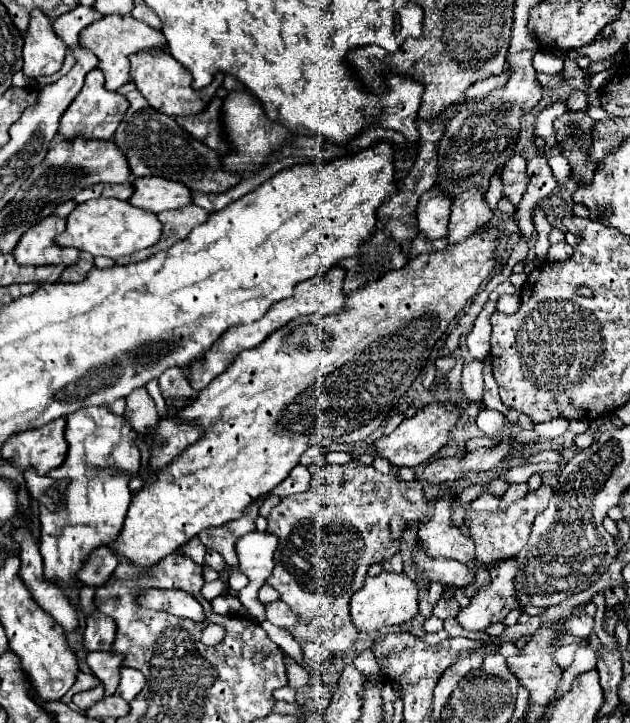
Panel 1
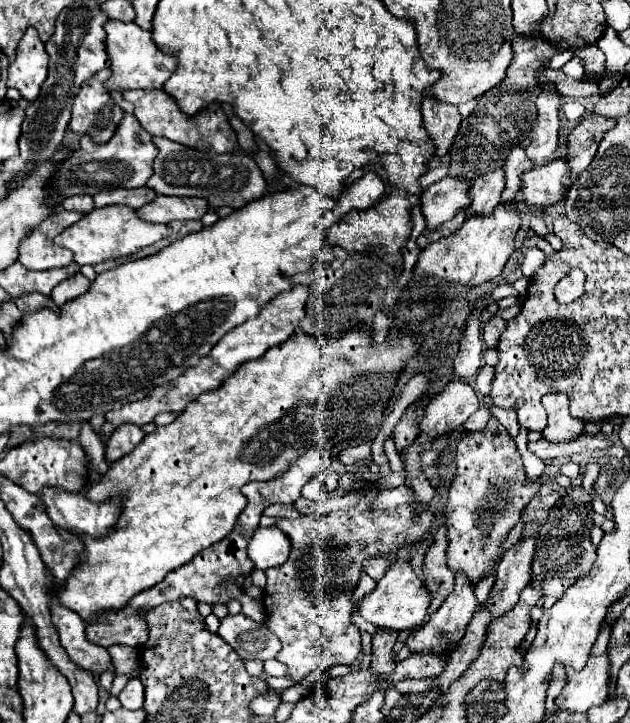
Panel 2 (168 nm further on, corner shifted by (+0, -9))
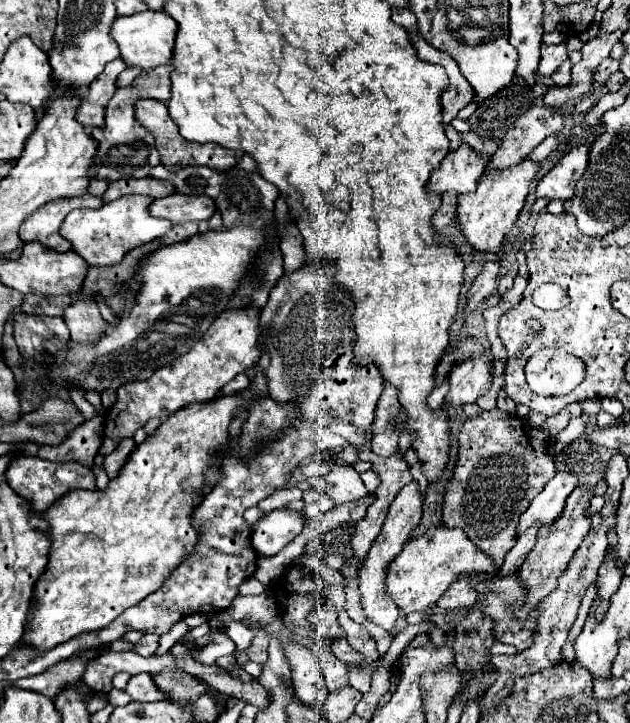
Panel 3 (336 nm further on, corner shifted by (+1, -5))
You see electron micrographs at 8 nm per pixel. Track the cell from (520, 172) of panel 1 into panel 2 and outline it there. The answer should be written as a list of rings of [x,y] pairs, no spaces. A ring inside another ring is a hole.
[[[557,159],[539,169],[533,167],[521,175],[521,185],[521,199],[525,205],[555,205],[565,197],[565,189],[571,185],[569,165],[565,159]]]

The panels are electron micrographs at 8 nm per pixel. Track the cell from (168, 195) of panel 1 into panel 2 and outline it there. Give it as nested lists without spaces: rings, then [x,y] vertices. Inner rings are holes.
[[[159,195],[153,203],[137,209],[139,219],[151,223],[171,223],[175,219],[201,219],[209,209],[205,199],[197,197],[163,197]]]

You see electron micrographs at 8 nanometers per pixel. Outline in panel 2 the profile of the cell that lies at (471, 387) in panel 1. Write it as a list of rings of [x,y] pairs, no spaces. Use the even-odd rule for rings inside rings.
[[[475,313],[467,319],[467,329],[463,337],[463,345],[459,347],[459,353],[453,363],[453,373],[461,379],[477,375],[481,367],[481,353],[483,353],[483,341],[481,341],[481,313]]]

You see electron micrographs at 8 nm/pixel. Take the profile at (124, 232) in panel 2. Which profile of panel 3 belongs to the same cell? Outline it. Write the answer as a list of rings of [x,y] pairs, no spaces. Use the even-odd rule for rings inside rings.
[[[126,195],[112,203],[104,203],[100,209],[78,209],[72,211],[60,229],[60,235],[72,243],[72,249],[88,265],[116,265],[124,255],[140,245],[146,245],[154,239],[160,239],[172,229],[172,223],[166,219],[152,217],[148,207],[154,199],[148,195]]]

